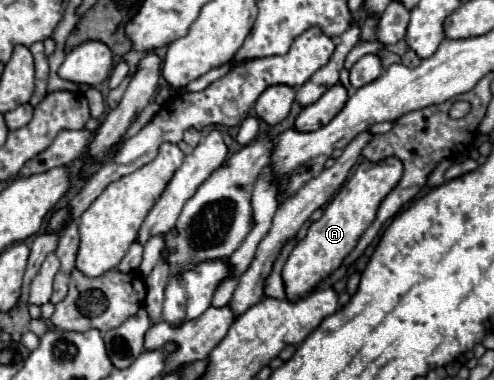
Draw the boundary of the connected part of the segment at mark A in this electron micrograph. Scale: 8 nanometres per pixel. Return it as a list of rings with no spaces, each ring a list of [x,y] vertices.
[[[385,158],[375,164],[363,160],[357,166],[353,176],[341,186],[337,196],[325,206],[323,216],[309,226],[307,236],[301,242],[297,242],[297,246],[289,254],[283,266],[285,294],[289,302],[297,302],[305,294],[313,292],[323,280],[327,280],[343,264],[349,252],[357,246],[361,234],[375,220],[381,200],[397,186],[401,174],[403,174],[403,166],[397,158]]]

